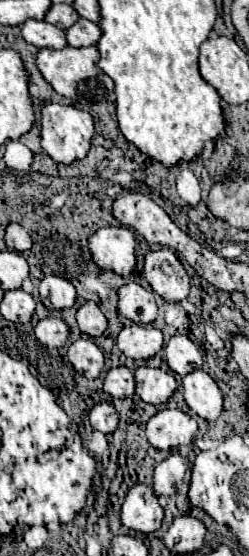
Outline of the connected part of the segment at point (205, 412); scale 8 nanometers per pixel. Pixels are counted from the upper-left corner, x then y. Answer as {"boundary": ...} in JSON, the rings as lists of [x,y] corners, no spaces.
{"boundary":[[[195,369],[183,377],[185,403],[205,421],[215,421],[223,409],[223,393],[203,369]]]}

